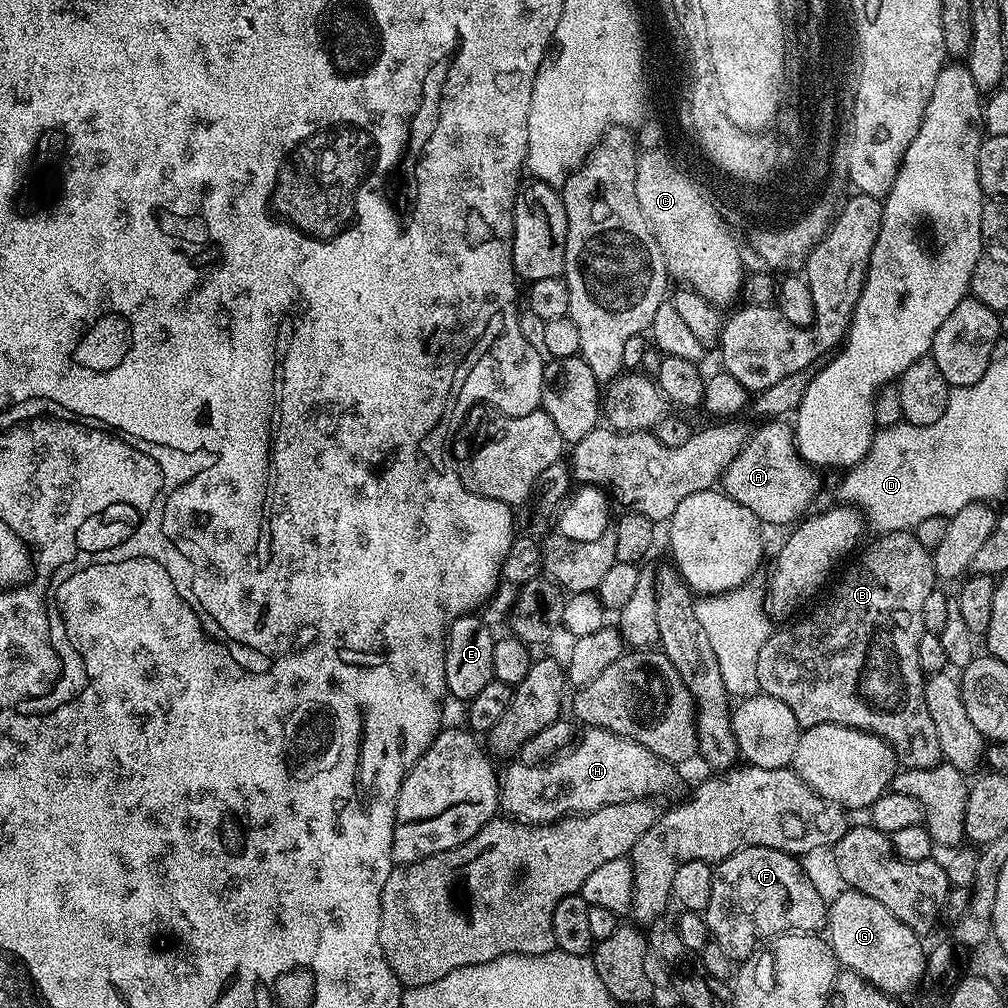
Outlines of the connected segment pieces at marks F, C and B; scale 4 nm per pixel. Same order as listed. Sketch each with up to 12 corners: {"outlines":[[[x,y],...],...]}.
{"outlines":[[[743,848],[715,865],[702,915],[734,962],[816,934],[828,904],[797,857]],[[667,151],[634,190],[669,277],[713,306],[739,301],[733,229]],[[886,532],[758,654],[801,729],[941,763],[932,552]]]}

